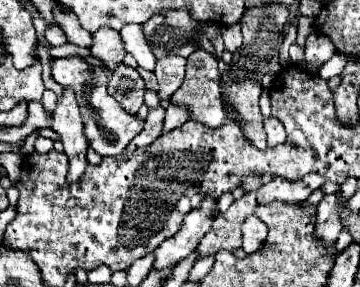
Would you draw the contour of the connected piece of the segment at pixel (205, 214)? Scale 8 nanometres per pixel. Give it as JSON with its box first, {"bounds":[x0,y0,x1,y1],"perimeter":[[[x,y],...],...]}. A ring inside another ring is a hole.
{"bounds":[153,197,217,269],"perimeter":[[[203,197],[203,205],[197,211],[191,211],[185,217],[183,229],[173,235],[171,239],[165,239],[155,249],[155,261],[153,269],[167,269],[175,267],[179,261],[183,261],[189,253],[193,253],[201,241],[201,237],[211,229],[211,211],[217,207],[217,201],[211,197]]]}

